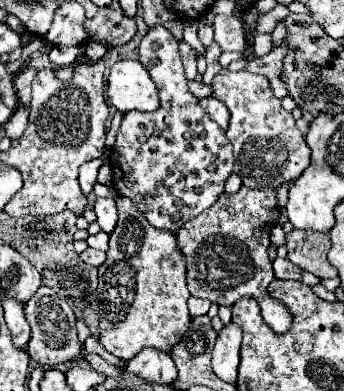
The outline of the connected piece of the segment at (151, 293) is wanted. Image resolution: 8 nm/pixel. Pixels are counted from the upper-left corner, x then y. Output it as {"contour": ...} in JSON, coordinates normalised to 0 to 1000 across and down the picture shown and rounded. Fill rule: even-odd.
{"contour":[[[340,504],[340,535],[346,535],[346,565],[334,591],[323,596],[317,611],[317,642],[311,642],[311,662],[299,678],[288,678],[288,770],[299,775],[299,806],[294,806],[294,882],[375,923],[392,903],[404,903],[404,893],[416,887],[456,887],[491,903],[491,887],[509,882],[509,872],[520,862],[532,862],[532,852],[549,841],[555,811],[544,795],[544,765],[549,765],[549,739],[544,739],[544,673],[538,673],[538,652],[515,627],[509,596],[491,596],[485,586],[456,586],[445,581],[416,545],[404,545],[404,535],[369,509],[369,504]]]}

